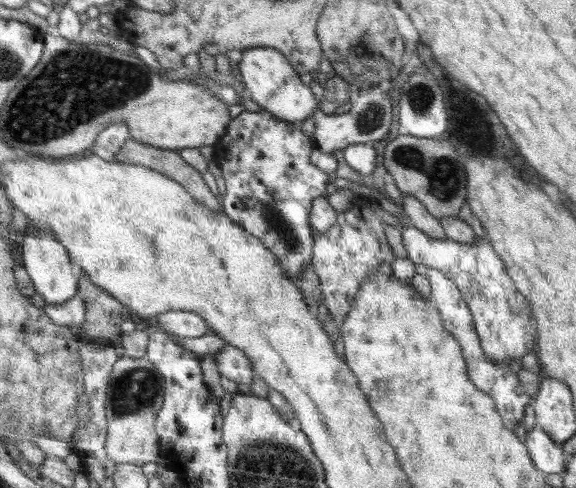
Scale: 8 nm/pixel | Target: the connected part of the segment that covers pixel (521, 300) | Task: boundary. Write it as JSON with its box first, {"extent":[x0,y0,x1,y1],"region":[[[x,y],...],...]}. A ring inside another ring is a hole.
{"extent":[401,225,538,360],"region":[[[411,225],[401,231],[402,243],[411,262],[439,270],[460,289],[473,314],[481,348],[489,360],[523,358],[525,354],[535,350],[533,346],[537,340],[538,324],[533,308],[509,276],[504,261],[497,254],[489,237],[477,236],[474,242],[462,243],[449,238],[430,237],[428,233]]]}

